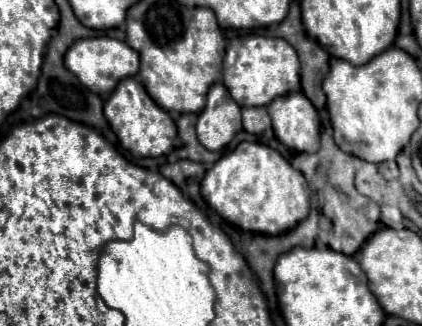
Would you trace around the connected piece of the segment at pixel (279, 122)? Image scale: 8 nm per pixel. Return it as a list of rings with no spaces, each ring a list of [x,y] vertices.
[[[289,93],[277,97],[267,111],[273,121],[277,139],[301,153],[315,153],[319,149],[319,115],[303,93]]]

